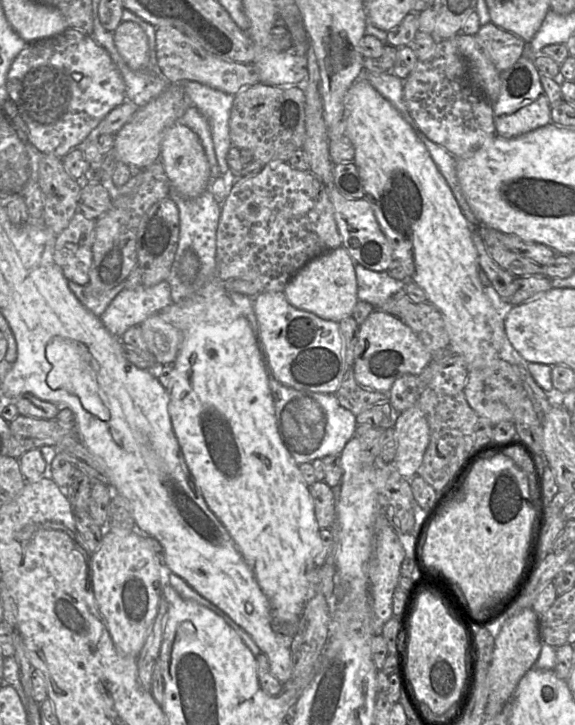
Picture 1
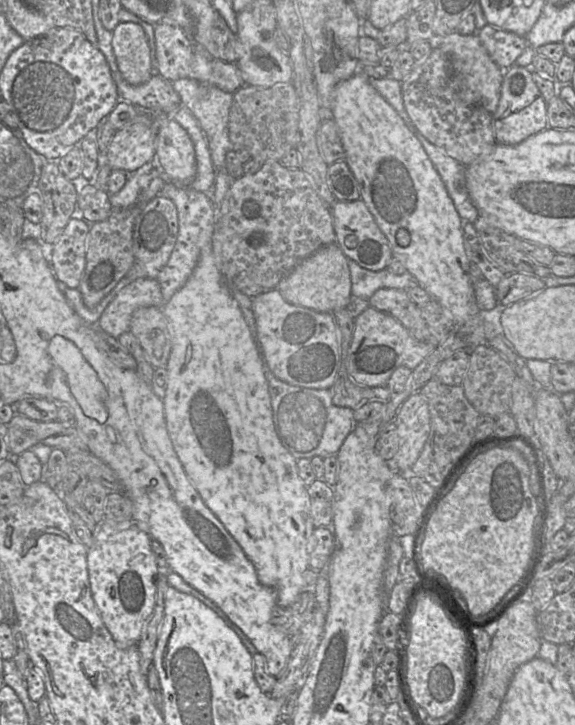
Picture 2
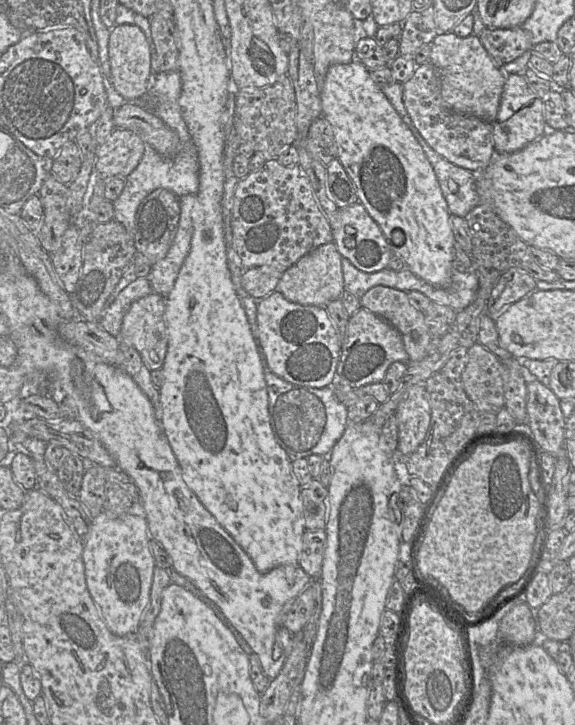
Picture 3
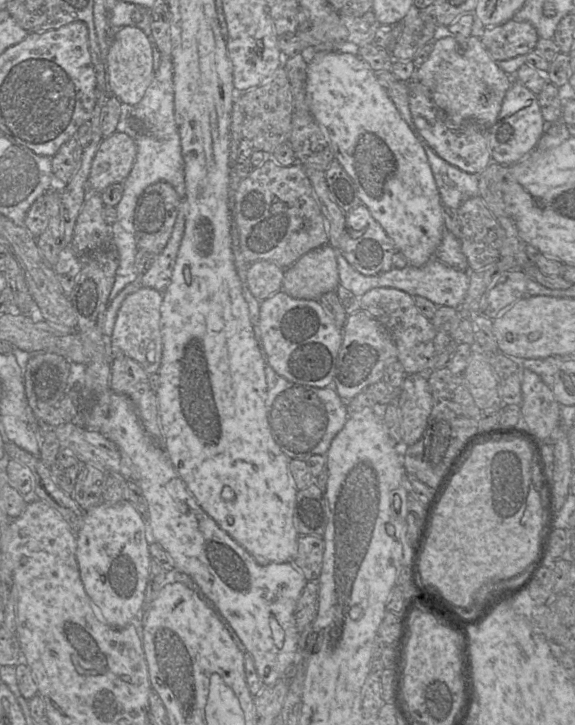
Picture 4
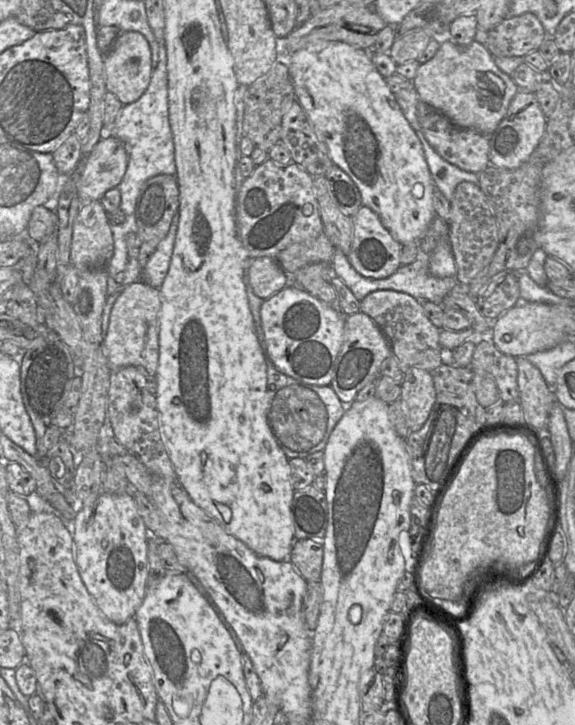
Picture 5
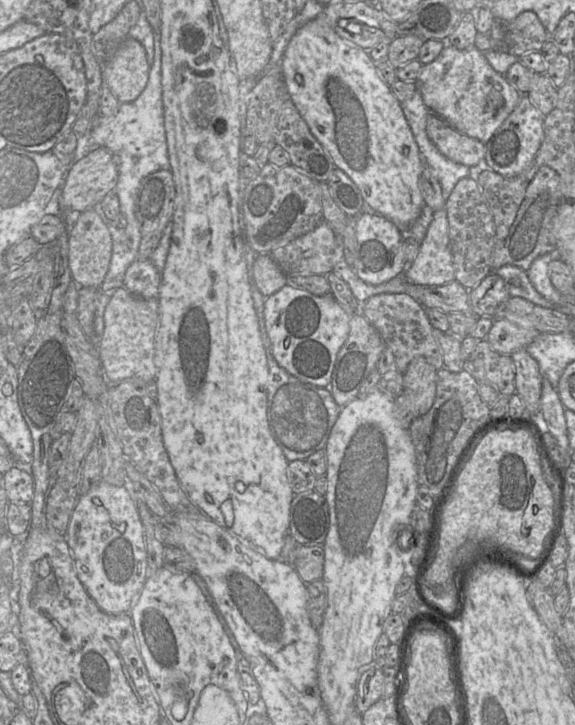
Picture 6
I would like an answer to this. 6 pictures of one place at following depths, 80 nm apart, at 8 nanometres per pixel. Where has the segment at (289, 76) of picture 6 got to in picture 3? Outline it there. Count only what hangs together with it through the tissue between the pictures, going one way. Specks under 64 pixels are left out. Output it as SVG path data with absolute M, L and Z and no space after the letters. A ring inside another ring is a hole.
M356 59L347 64L335 64L329 67L324 81L320 86L320 98L322 106L321 117L324 117L330 123L334 132L334 138L338 149L337 159L341 162L356 187L358 202L364 206L371 218L380 227L387 242L389 243L393 255L399 256L405 262L406 269L410 270L422 280L436 287L448 288L451 284L453 260L455 257L455 239L450 224L451 213L448 209L447 202L443 196L433 167L423 151L423 148L414 137L412 131L391 105L381 88L371 78L369 70Z

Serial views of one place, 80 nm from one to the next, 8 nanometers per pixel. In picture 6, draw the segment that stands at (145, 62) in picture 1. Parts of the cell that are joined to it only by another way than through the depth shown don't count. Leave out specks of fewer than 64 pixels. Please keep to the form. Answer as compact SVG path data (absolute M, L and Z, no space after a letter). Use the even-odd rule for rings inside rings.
M128 37L119 46L111 60L103 66L103 84L108 86L120 103L132 102L144 90L149 78L150 67L143 45L139 41Z

